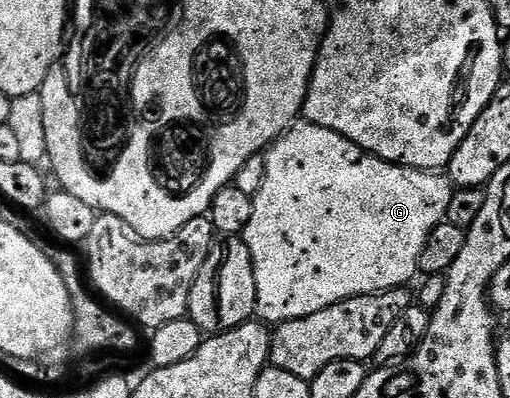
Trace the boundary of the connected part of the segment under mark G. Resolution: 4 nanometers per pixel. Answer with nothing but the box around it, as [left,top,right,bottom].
[242,119,453,327]

